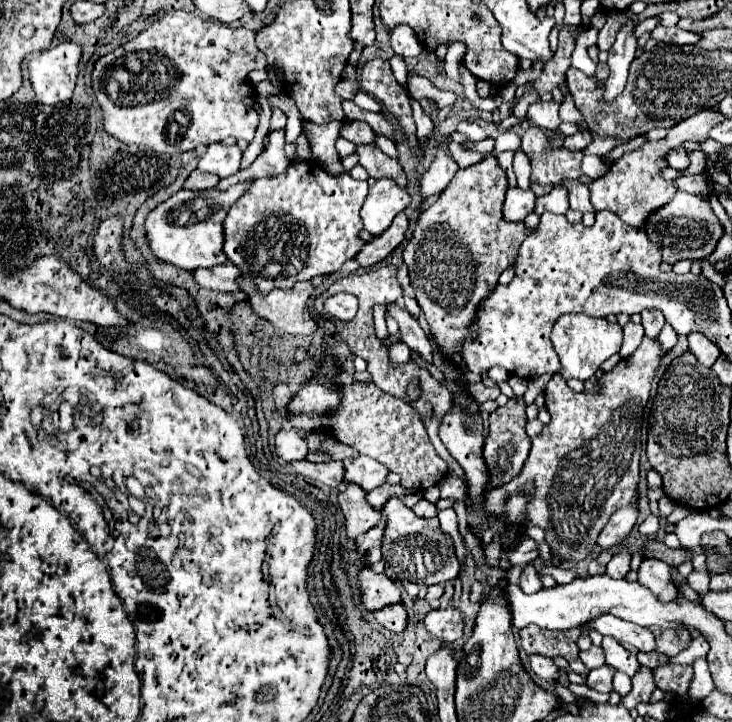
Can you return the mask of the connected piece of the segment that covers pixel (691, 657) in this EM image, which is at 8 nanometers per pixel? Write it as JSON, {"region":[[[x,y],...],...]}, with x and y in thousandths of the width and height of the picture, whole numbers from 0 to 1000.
{"region":[[[955,881],[955,884],[949,884],[949,886],[941,892],[939,900],[933,900],[933,906],[925,906],[925,909],[914,911],[914,917],[917,917],[917,920],[947,922],[947,917],[949,917],[952,911],[966,911],[966,906],[969,906],[969,889],[966,889],[966,884]]]}

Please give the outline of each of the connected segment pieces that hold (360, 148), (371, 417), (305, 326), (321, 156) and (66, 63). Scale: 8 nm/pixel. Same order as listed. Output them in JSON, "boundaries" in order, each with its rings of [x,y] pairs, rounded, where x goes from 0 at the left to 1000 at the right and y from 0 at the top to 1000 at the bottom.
{"boundaries":[[[[488,199],[488,216],[490,216],[490,227],[504,238],[504,244],[531,247],[542,258],[553,260],[556,244],[542,219],[523,213],[512,199]]],[[[381,529],[373,537],[376,562],[384,571],[387,579],[400,587],[400,593],[419,598],[419,596],[452,596],[466,612],[482,618],[490,629],[507,632],[523,645],[529,645],[534,654],[548,659],[548,673],[559,679],[583,679],[589,673],[597,673],[608,657],[611,657],[611,640],[594,626],[583,596],[578,590],[578,582],[567,568],[559,562],[559,554],[567,554],[572,548],[570,529],[561,529],[556,537],[556,554],[548,554],[542,548],[534,548],[523,540],[518,540],[512,532],[496,535],[496,532],[474,532],[469,535],[469,562],[458,571],[447,573],[430,573],[430,576],[408,576],[398,579],[392,573],[392,557],[398,554],[400,543],[389,529]]],[[[324,385],[327,399],[337,407],[337,418],[346,432],[373,449],[376,454],[392,463],[425,463],[430,460],[433,449],[419,429],[419,416],[428,407],[425,391],[406,391],[398,402],[370,402],[365,410],[357,410],[348,402],[348,391],[340,385]]],[[[414,166],[414,186],[425,199],[428,222],[436,224],[436,230],[441,230],[441,235],[447,235],[455,244],[463,244],[471,238],[471,233],[466,230],[460,219],[460,208],[458,208],[458,194],[463,191],[466,175],[469,169],[430,172],[422,166]]],[[[83,58],[40,86],[40,111],[56,144],[81,144],[97,136],[111,66],[100,58]]]]}

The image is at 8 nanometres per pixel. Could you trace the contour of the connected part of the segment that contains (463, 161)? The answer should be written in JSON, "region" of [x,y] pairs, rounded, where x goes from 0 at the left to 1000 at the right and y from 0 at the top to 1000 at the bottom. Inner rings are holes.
{"region":[[[616,197],[616,202],[613,202],[613,208],[616,208],[616,213],[619,213],[619,219],[622,219],[622,224],[627,227],[627,233],[638,233],[638,230],[646,230],[646,227],[652,227],[652,224],[657,224],[657,213],[652,213],[652,211],[641,211],[641,208],[633,208],[624,197]]]}

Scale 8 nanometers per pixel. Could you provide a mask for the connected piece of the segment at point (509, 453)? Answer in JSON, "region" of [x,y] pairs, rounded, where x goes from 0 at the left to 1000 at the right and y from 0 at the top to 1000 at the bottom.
{"region":[[[701,548],[690,562],[668,573],[668,593],[660,612],[660,637],[668,651],[668,673],[687,673],[714,651],[725,623],[725,607],[717,598],[717,587],[717,554],[706,548]]]}

